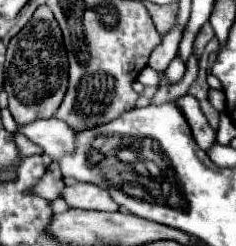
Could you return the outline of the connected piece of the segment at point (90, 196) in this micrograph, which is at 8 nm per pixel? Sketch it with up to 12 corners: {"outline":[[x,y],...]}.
{"outline":[[78,182],[62,190],[70,208],[118,210],[106,188]]}

